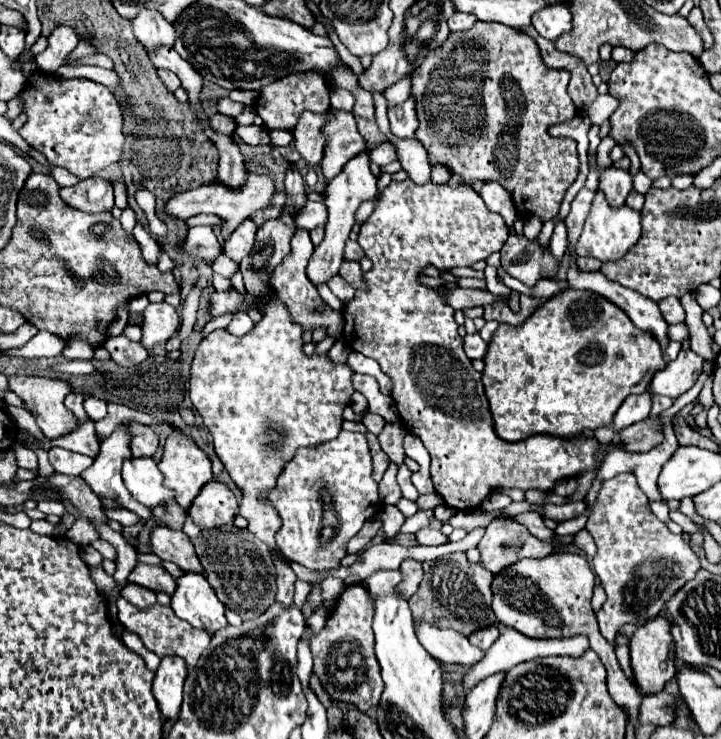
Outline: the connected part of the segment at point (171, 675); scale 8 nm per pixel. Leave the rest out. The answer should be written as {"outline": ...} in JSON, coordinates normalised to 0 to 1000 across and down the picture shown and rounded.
{"outline":[[[245,888],[226,890],[221,899],[221,907],[215,909],[212,942],[221,953],[221,963],[229,974],[243,974],[248,969],[257,915],[259,915],[257,896]]]}

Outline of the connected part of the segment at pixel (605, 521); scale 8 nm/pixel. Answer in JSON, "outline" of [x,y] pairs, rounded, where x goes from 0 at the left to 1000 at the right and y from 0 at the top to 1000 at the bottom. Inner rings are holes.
{"outline":[[[859,641],[839,650],[822,685],[811,717],[828,736],[822,769],[842,801],[842,812],[825,834],[831,855],[850,871],[861,847],[908,836],[920,825],[920,817],[967,777],[972,763],[950,736],[947,723],[933,723],[903,693],[900,677],[883,658],[878,641]]]}

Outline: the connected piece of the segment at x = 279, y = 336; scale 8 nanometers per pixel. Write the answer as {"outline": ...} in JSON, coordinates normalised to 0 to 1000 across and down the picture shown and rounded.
{"outline":[[[387,295],[368,298],[354,319],[354,330],[348,341],[334,352],[334,371],[340,379],[343,395],[362,403],[365,411],[365,433],[354,438],[348,449],[340,455],[320,455],[315,447],[295,447],[270,474],[268,490],[265,490],[265,514],[262,514],[262,533],[270,555],[282,563],[282,574],[290,579],[295,590],[295,604],[309,625],[312,636],[318,639],[320,650],[329,655],[329,660],[337,666],[334,674],[334,690],[331,696],[343,701],[345,712],[343,717],[365,731],[376,747],[381,747],[381,720],[387,717],[390,706],[384,698],[384,690],[379,685],[370,685],[359,679],[359,668],[368,668],[376,663],[384,652],[384,644],[390,641],[395,625],[401,625],[412,606],[417,604],[440,604],[454,595],[462,595],[473,585],[473,558],[487,544],[490,520],[487,509],[490,501],[481,493],[462,493],[454,479],[448,482],[423,482],[420,479],[420,447],[415,438],[404,436],[404,428],[387,406],[379,403],[379,398],[370,392],[370,368],[376,368],[384,357],[393,355],[393,349],[401,341],[404,314],[409,309],[398,309],[398,303],[387,303]]]}

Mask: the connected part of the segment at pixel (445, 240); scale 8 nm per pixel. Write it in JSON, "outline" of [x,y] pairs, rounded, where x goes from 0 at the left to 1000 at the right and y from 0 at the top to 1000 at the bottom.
{"outline":[[[570,244],[542,246],[531,257],[515,295],[501,303],[495,322],[509,349],[517,352],[517,363],[503,371],[509,390],[492,392],[490,406],[476,411],[476,460],[487,474],[520,484],[528,501],[542,509],[548,520],[542,539],[553,563],[559,566],[556,571],[592,606],[598,617],[598,650],[603,666],[612,668],[617,682],[631,690],[662,687],[684,663],[695,658],[764,663],[773,650],[803,644],[825,631],[825,593],[800,590],[792,595],[778,595],[742,587],[723,598],[700,598],[687,587],[667,506],[645,482],[642,457],[634,452],[634,436],[628,430],[631,419],[623,411],[614,411],[614,401],[609,401],[606,390],[589,390],[581,382],[592,360],[603,360],[609,368],[623,368],[634,360],[656,360],[659,355],[673,352],[678,344],[695,338],[703,319],[706,311],[698,295],[678,287],[667,265],[648,249],[606,252],[595,246],[578,252]]]}

